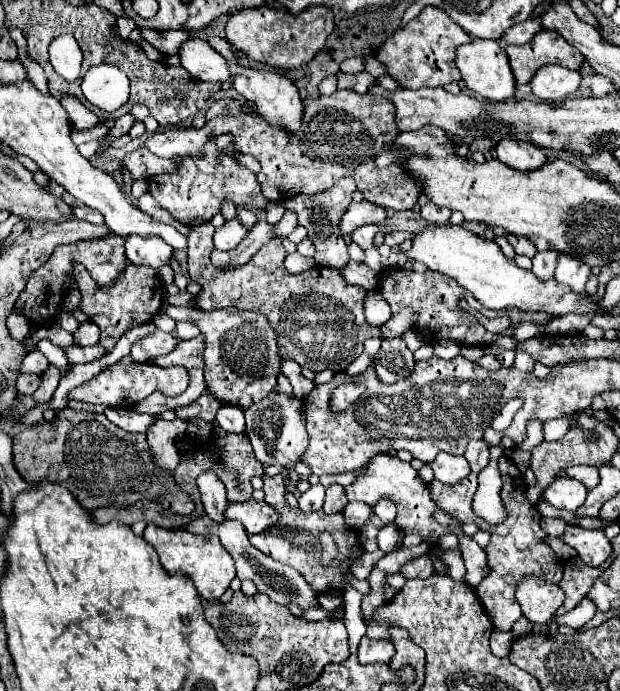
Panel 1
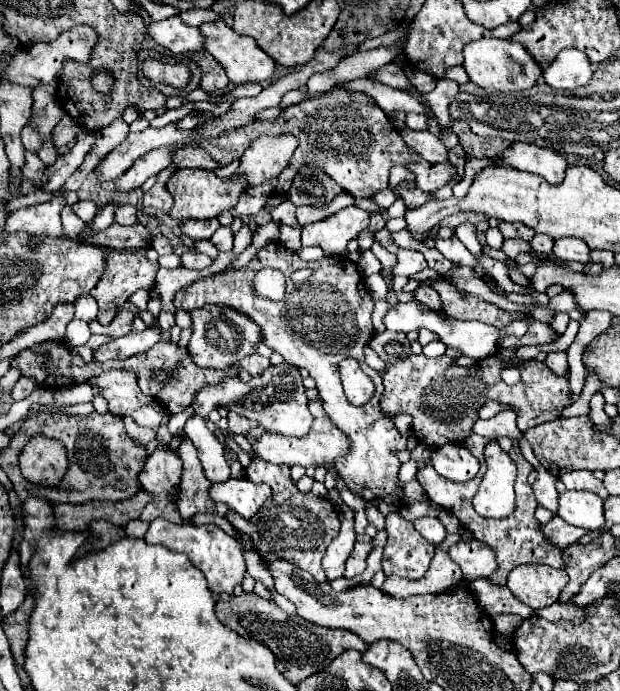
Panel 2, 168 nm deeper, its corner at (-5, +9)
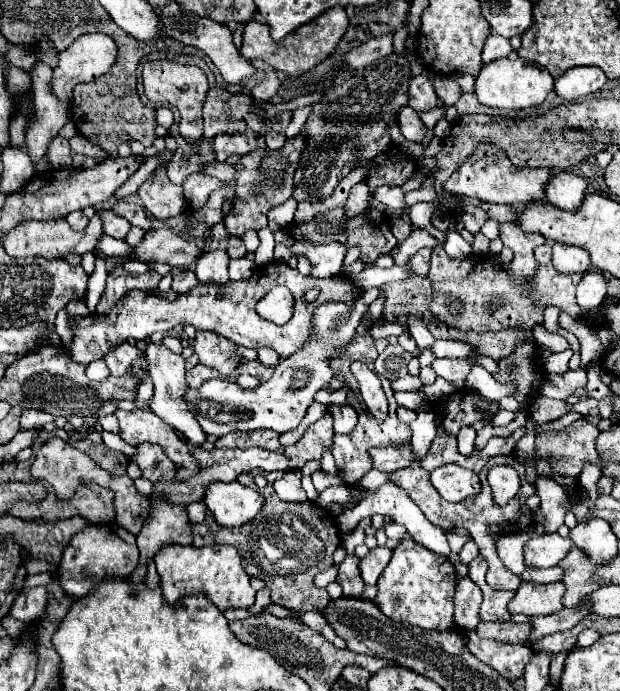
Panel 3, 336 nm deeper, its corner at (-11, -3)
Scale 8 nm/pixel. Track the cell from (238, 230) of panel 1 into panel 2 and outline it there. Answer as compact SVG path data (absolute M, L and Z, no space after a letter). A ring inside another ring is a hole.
M221 226L221 228L211 236L211 242L215 244L217 250L221 250L221 252L229 252L229 250L233 248L233 232L231 232L231 228Z

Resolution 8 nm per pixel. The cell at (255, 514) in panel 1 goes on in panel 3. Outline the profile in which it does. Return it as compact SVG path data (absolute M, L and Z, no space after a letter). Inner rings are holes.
M213 482L203 496L215 520L223 526L243 526L253 520L265 504L265 498L239 482Z

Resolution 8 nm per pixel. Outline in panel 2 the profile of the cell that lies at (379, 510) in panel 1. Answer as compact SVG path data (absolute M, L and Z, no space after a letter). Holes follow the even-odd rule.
M397 512L387 516L385 532L387 544L383 550L383 572L387 576L397 574L407 580L421 580L433 560L435 546Z

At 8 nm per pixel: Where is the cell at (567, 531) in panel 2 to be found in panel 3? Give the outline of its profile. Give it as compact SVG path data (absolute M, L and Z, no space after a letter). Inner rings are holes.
M541 534L531 538L524 546L524 562L526 566L549 568L559 564L567 552L571 552L575 544L569 538L561 538L559 534Z

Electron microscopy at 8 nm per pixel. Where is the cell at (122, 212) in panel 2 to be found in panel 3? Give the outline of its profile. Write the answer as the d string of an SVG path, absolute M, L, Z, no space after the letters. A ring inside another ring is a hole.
M103 210L101 216L103 216L103 230L105 230L107 236L113 236L117 240L125 240L127 238L127 234L131 230L131 224L125 218L115 216L111 210Z

